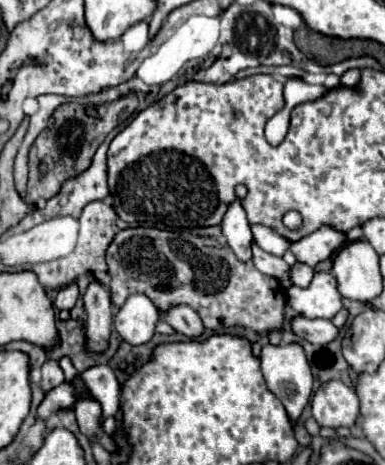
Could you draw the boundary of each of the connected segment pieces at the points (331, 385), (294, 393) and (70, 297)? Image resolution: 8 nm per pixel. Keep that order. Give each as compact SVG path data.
M341 381L323 383L313 395L311 407L319 427L353 427L359 415L357 393Z
M287 343L287 345L265 345L261 351L261 371L267 381L267 387L279 397L283 403L289 419L295 423L305 405L311 399L311 389L313 389L313 375L305 357L305 351L299 343Z
M71 283L71 285L63 287L63 289L59 289L59 293L55 297L55 307L69 311L69 309L73 309L77 297L79 297L79 289L77 289L75 283Z

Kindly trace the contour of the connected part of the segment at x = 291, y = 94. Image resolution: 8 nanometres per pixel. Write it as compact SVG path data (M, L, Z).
M287 79L285 83L285 103L287 107L295 107L295 105L301 105L301 103L307 103L307 101L315 101L319 99L321 95L325 95L325 87L323 85L311 85L311 83L305 83L303 79Z

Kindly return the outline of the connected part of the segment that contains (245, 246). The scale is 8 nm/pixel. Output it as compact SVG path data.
M233 201L227 207L227 211L223 215L223 221L221 221L221 229L223 229L223 239L235 251L235 255L241 261L249 261L251 259L253 235L251 235L249 221L247 221L245 211L243 211L239 201Z

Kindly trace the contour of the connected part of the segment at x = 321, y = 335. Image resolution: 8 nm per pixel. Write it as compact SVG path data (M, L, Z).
M297 315L289 319L289 325L295 335L309 343L325 345L337 337L337 327L329 319L305 319L303 315Z

